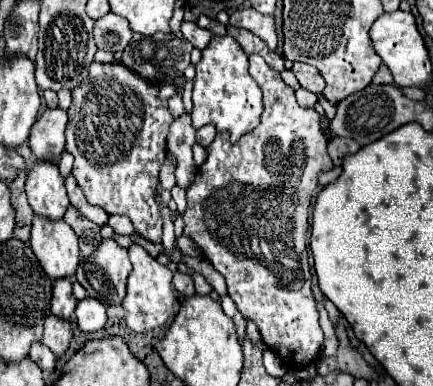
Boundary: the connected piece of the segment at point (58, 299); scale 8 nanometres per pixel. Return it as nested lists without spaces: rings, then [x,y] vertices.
[[[59,279],[53,285],[53,297],[51,297],[51,311],[57,317],[63,319],[71,319],[73,311],[75,311],[77,299],[71,293],[71,281],[69,279]]]

